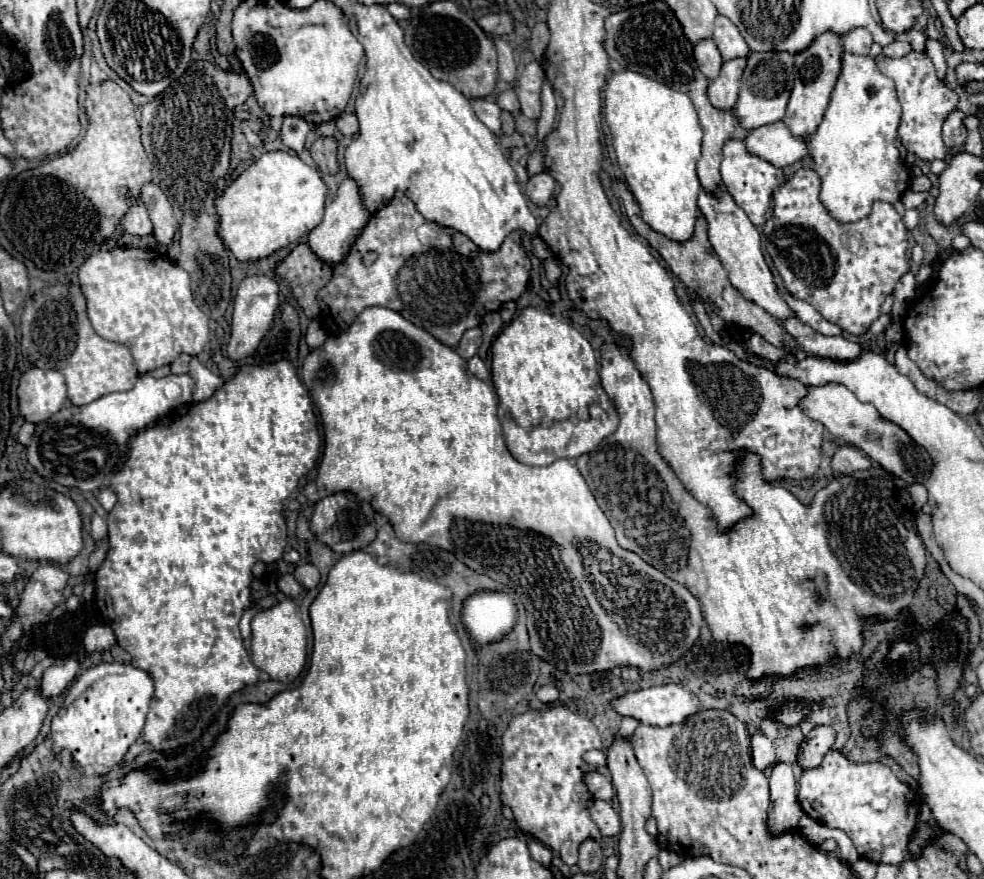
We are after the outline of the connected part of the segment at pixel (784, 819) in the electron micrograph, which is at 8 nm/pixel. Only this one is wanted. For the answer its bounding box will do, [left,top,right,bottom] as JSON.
[769,765,805,835]

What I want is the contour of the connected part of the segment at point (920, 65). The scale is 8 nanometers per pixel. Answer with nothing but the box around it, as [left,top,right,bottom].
[875,51,959,161]

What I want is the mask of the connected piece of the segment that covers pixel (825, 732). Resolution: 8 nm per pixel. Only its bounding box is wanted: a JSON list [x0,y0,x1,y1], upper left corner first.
[799,727,835,769]

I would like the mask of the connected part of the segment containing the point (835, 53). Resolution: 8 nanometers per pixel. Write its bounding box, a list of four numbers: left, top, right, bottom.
[783,33,843,141]

